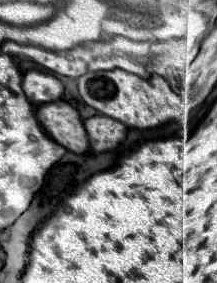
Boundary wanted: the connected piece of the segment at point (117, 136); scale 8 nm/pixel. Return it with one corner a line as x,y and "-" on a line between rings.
95,115
95,117
87,119
85,129
89,135
91,149
95,153
115,149
127,135
127,127
123,123
119,123
117,119
105,117
105,115

